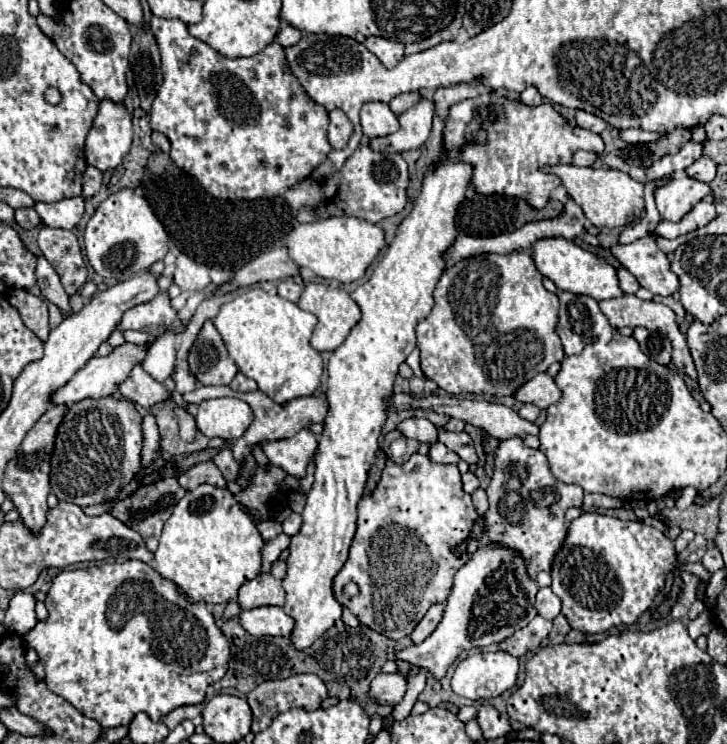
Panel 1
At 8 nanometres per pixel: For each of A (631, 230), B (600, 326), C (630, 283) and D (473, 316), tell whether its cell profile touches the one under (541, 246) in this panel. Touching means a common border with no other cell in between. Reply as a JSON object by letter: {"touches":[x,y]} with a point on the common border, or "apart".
{"A":"apart","B":{"touches":[579,294]},"C":{"touches":[618,282]},"D":{"touches":[536,265]}}

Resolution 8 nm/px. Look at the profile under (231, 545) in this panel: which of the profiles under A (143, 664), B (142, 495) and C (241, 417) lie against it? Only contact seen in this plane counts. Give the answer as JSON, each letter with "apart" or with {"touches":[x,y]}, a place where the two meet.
{"A":{"touches":[178,587]},"B":{"touches":[166,520]},"C":"apart"}

